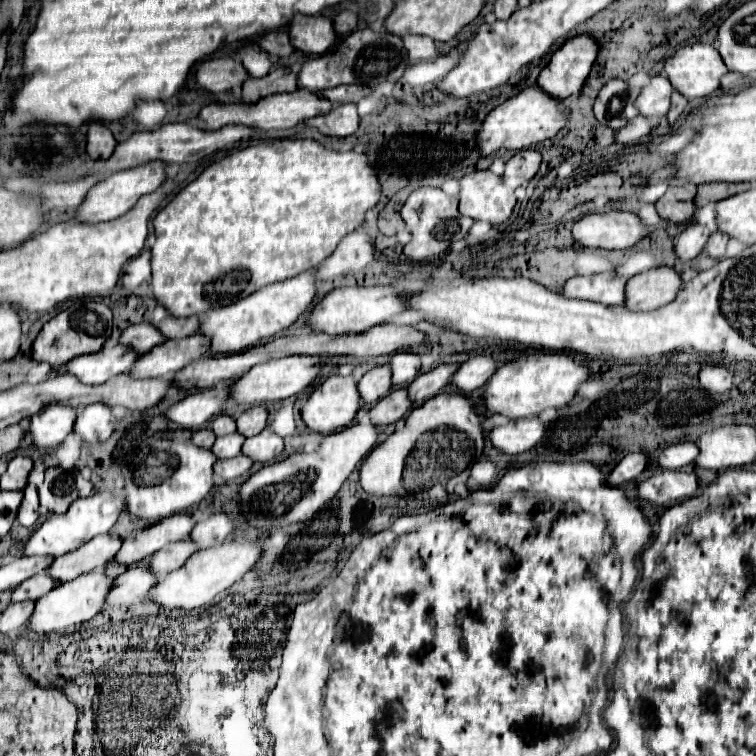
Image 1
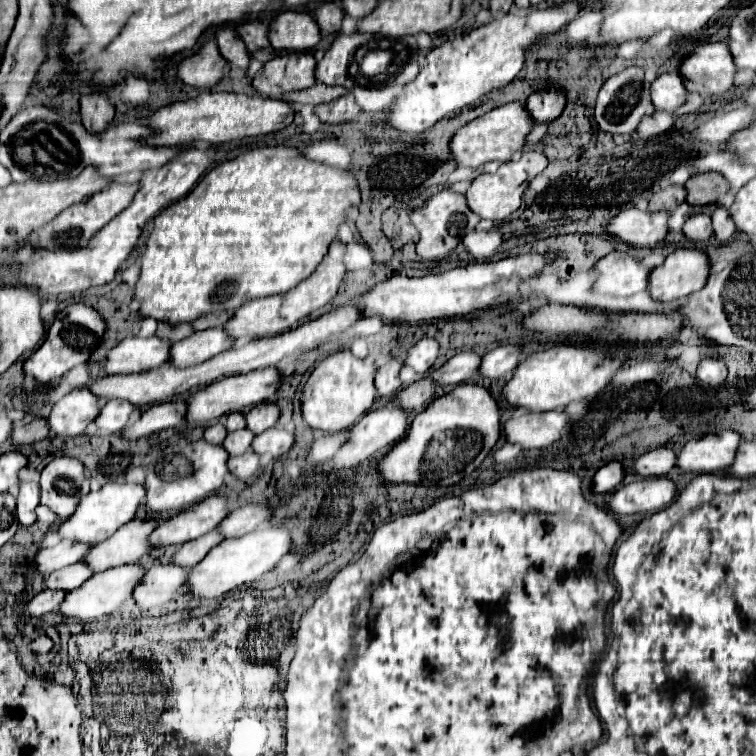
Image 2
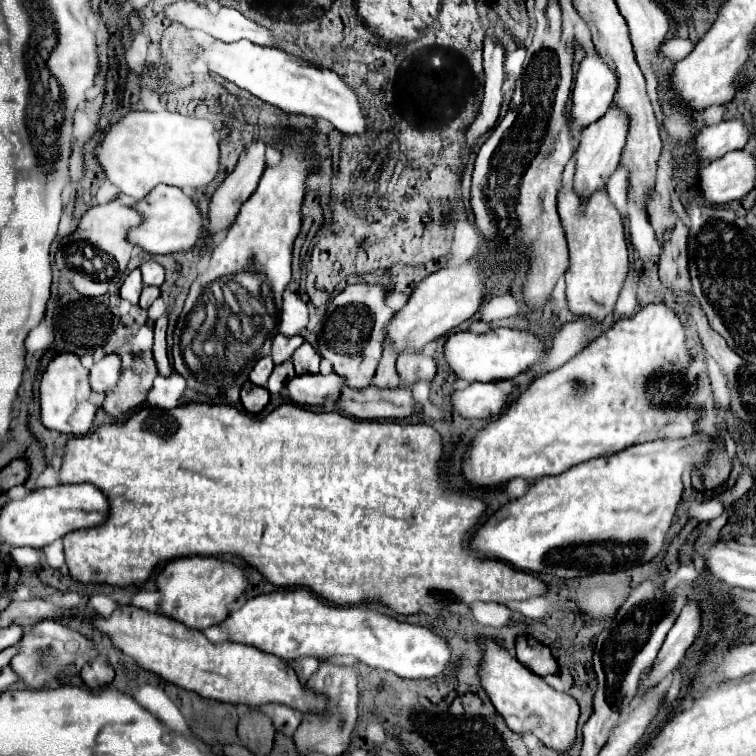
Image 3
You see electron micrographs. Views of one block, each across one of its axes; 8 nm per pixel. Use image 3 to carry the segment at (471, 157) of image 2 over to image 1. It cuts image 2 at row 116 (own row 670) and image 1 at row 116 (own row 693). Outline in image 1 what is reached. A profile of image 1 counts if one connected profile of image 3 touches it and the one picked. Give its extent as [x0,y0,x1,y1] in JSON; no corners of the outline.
[476,86,566,158]

